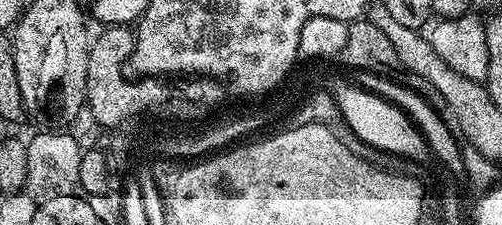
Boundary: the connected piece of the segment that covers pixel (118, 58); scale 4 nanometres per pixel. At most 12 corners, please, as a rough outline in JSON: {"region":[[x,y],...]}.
{"region":[[109,26],[89,45],[85,102],[95,118],[152,109],[160,79],[130,78],[134,33]]}

